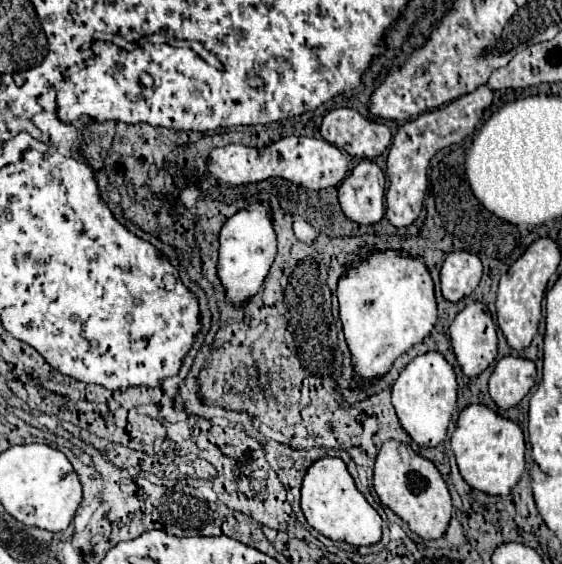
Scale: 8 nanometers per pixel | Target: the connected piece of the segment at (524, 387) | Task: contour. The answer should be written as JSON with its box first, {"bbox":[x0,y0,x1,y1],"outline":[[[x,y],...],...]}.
{"bbox":[489,356,535,408],"outline":[[[503,356],[489,378],[489,394],[499,408],[515,406],[535,384],[535,362],[521,356]]]}

